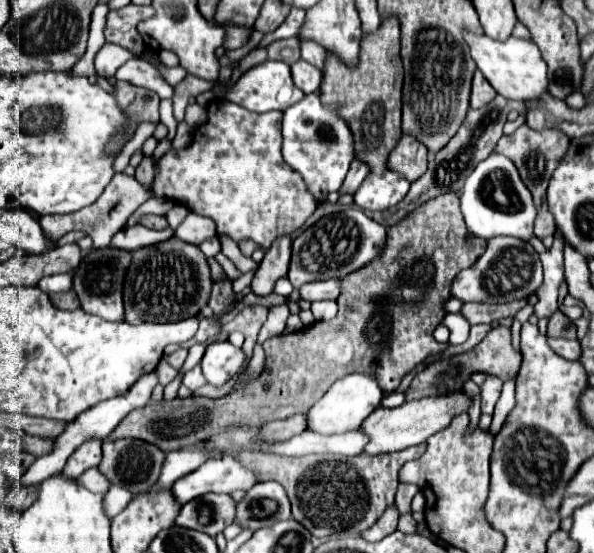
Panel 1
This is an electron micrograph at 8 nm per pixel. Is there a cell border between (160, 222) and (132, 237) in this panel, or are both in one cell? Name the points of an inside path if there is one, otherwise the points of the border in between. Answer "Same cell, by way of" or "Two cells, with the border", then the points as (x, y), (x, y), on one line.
Two cells, with the border (139, 223), (145, 226), (146, 228), (153, 230), (164, 230), (167, 227), (169, 227)

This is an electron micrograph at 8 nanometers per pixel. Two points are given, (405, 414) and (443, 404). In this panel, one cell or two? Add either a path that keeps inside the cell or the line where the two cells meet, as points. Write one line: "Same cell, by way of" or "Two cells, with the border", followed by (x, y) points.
Same cell, by way of (424, 412)

